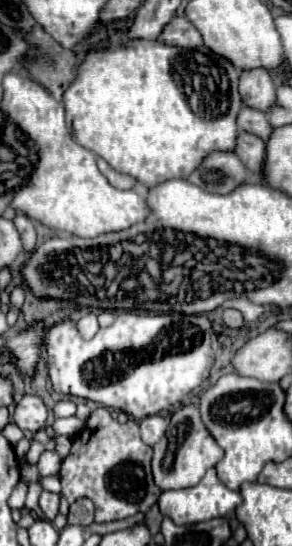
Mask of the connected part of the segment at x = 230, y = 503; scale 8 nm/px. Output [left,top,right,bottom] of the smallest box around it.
[158,468,242,524]

